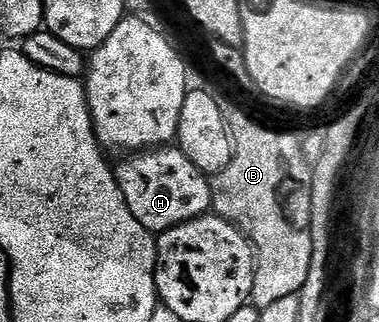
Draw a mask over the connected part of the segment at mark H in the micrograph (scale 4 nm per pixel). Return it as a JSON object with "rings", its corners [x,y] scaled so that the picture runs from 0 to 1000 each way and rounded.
{"rings":[[[467,450],[422,453],[417,463],[369,466],[354,472],[335,500],[325,500],[301,522],[303,550],[314,562],[319,599],[351,655],[351,680],[372,693],[404,730],[433,724],[441,711],[467,705],[491,686],[522,674],[544,674],[559,658],[559,587],[549,547],[517,519],[504,494],[488,481]]]}

